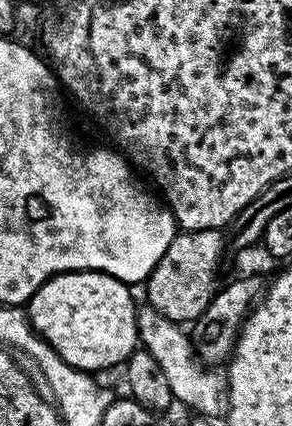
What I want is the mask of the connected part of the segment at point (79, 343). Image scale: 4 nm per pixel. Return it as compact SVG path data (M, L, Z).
M73 270L66 274L56 274L53 278L46 279L34 292L34 296L26 303L26 313L30 324L36 329L36 335L66 364L79 370L97 372L108 370L111 366L123 367L130 355L138 349L140 342L136 314L138 302L132 299L129 283L118 280L114 276L104 274L100 270Z

